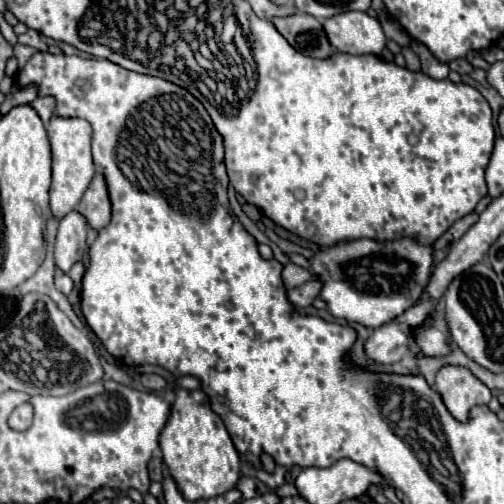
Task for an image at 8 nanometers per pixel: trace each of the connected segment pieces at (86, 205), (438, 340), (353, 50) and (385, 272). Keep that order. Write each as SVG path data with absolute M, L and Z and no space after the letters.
M95 173L89 189L85 191L77 211L87 219L87 225L95 231L103 229L111 219L111 203L105 189L105 179L101 173Z
M433 319L425 321L415 331L415 343L419 345L419 355L445 355L445 353L449 353L445 339L447 339L447 333L433 327Z
M347 11L329 17L323 21L323 29L337 51L351 55L379 55L387 41L381 23L361 11Z
M357 239L351 243L339 243L335 247L321 249L311 259L311 265L313 275L319 275L323 281L321 299L327 301L333 317L343 317L349 323L355 321L377 329L401 315L419 299L433 267L431 251L431 247L423 247L411 239Z

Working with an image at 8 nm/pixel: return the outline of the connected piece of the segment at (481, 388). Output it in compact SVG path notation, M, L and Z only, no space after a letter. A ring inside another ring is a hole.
M461 365L441 367L441 371L437 373L435 389L457 421L467 421L467 413L473 405L489 403L493 397L489 387Z

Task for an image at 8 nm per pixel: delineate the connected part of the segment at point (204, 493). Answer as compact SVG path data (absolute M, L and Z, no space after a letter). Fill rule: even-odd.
M199 389L175 391L169 419L159 435L159 445L171 477L177 481L179 491L189 501L223 495L239 481L239 453L233 447L223 421L211 411L207 395Z

